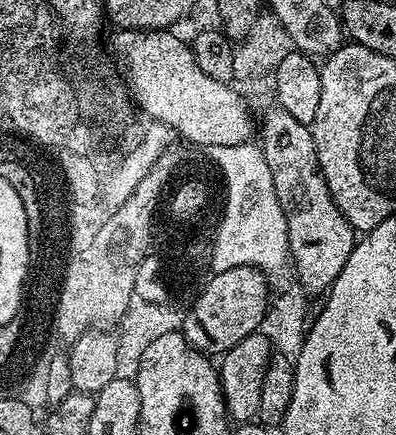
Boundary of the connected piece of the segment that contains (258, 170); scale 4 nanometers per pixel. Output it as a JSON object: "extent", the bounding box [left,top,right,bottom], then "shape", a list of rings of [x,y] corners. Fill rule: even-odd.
{"extent":[211,142,291,273],"shape":[[[257,142],[240,145],[216,145],[214,158],[226,168],[230,179],[230,204],[225,211],[224,225],[217,233],[216,249],[211,253],[217,264],[217,271],[233,267],[256,267],[263,273],[278,271],[291,262],[288,245],[286,218],[276,197],[276,187],[272,185],[272,171]]]}

